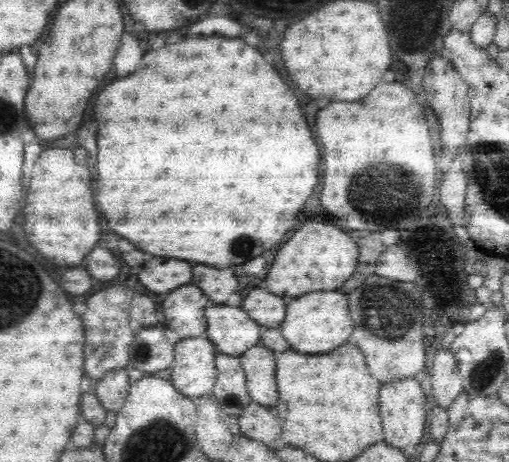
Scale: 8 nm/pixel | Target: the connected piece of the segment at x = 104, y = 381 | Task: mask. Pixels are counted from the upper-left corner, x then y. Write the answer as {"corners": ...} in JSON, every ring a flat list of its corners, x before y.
{"corners":[[127,368,110,371,93,383,92,390,106,411,117,412,124,405,131,385,128,372]]}

